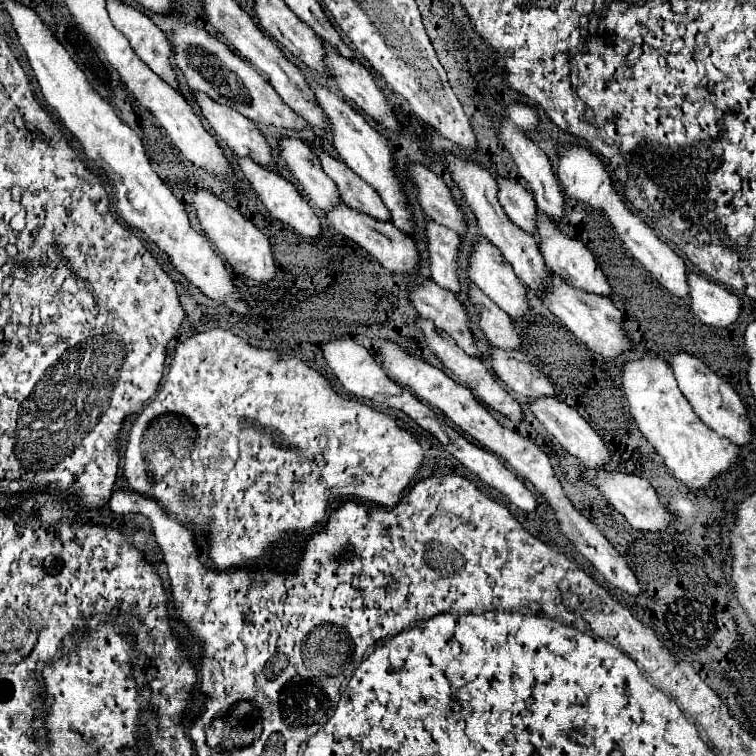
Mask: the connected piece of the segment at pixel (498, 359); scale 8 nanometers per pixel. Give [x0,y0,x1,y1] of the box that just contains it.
[487,346,553,400]

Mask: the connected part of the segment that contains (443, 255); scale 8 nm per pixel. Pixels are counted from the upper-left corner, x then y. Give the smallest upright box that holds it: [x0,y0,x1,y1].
[423,216,461,294]

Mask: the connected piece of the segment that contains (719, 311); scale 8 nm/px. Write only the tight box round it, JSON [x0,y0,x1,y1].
[687,270,741,328]

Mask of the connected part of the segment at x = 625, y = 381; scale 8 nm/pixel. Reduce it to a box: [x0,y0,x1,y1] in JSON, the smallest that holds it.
[621,350,737,490]

